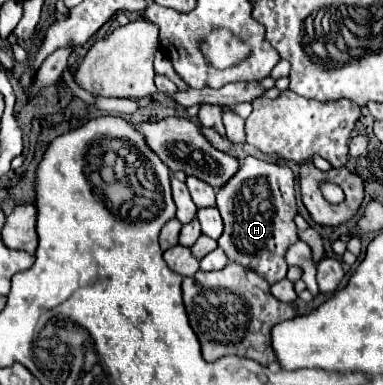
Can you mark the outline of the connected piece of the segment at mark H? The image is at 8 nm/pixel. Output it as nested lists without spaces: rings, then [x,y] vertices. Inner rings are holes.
[[[246,157],[242,159],[240,171],[216,193],[216,199],[216,207],[224,219],[224,233],[218,239],[218,247],[226,251],[230,261],[260,273],[270,285],[282,281],[288,271],[284,259],[286,249],[298,241],[294,225],[296,195],[292,169],[264,159]]]

